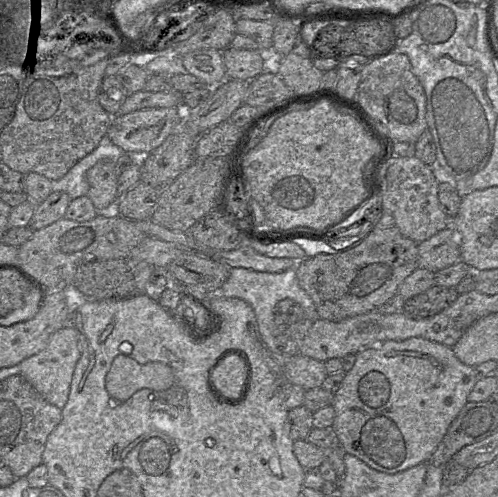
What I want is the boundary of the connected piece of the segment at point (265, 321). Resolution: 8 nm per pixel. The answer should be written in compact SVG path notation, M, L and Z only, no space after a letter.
M230 268L229 276L220 287L219 293L224 297L235 297L245 300L254 310L258 330L264 345L273 353L273 358L279 361L282 366L287 360L285 355L279 350L275 336L273 335L273 321L275 317L275 307L283 299L292 299L299 304L305 313L305 318L316 321L319 315L316 306L308 293L300 286L296 274L296 269L287 269L282 272L261 272L248 268Z

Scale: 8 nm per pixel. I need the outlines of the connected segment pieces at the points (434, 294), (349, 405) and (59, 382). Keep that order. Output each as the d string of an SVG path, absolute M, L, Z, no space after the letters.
M433 285L428 290L406 300L403 313L414 319L432 317L449 307L459 296L454 287Z
M412 337L400 341L388 340L359 351L356 354L356 360L353 367L344 373L341 386L334 393L332 398L331 406L335 411L332 432L335 436L336 443L340 445L345 453L359 458L370 468L387 474L403 472L419 464L428 464L434 451L437 449L438 445L441 443L445 434L447 433L450 424L456 418L464 405L468 402L468 395L472 391L477 381L478 380L476 380L474 375L473 367L463 364L455 356L453 348L425 338Z
M71 324L57 330L49 339L46 348L20 362L23 376L49 403L62 409L69 397L71 381L78 360L81 357L81 334Z

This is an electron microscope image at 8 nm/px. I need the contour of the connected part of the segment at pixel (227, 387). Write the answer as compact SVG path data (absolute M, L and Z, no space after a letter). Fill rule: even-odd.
M226 354L210 372L214 391L226 403L240 397L244 378L245 365L236 354Z

